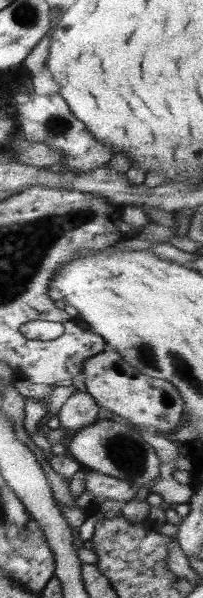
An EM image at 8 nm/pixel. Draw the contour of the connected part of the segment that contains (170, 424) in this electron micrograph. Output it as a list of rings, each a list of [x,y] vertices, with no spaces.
[[[109,347],[84,362],[82,373],[87,393],[96,404],[114,412],[117,418],[131,425],[147,424],[156,428],[159,434],[166,435],[182,426],[180,420],[185,420],[182,412],[183,398],[171,382],[140,372]]]

